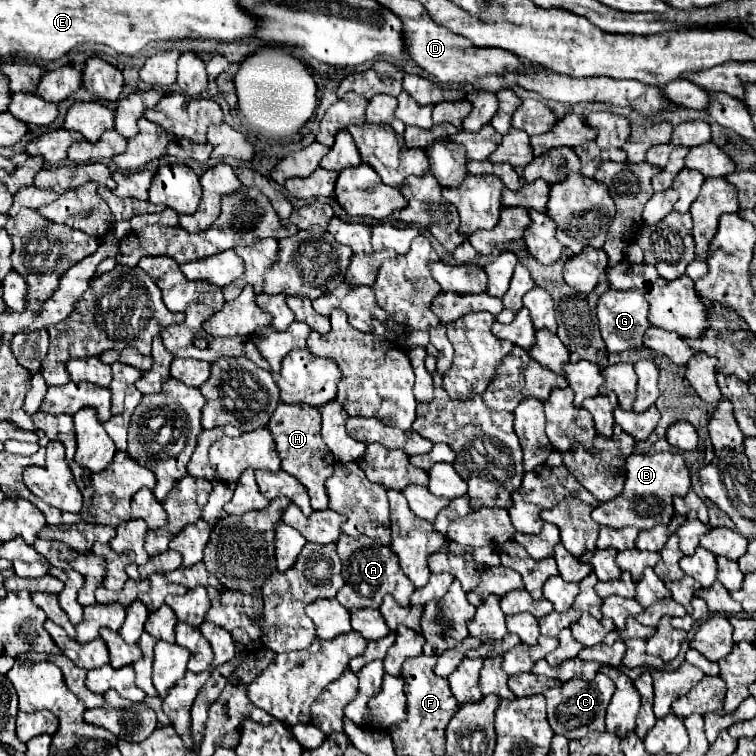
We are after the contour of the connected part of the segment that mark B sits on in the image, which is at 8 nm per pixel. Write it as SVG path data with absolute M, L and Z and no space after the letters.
M634 452L626 460L626 480L624 490L614 500L602 502L596 510L592 510L592 520L600 526L610 528L624 528L634 526L638 530L650 530L658 524L668 524L674 508L672 496L686 496L690 490L690 472L682 454L678 452L656 452L656 454L642 454Z

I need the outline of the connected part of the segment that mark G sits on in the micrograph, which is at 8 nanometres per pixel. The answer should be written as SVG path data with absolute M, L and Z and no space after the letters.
M608 290L606 294L600 296L598 300L598 322L600 322L600 332L602 340L606 344L608 352L624 352L624 350L638 350L644 346L644 334L650 328L648 322L648 304L646 298L642 296L642 290Z

